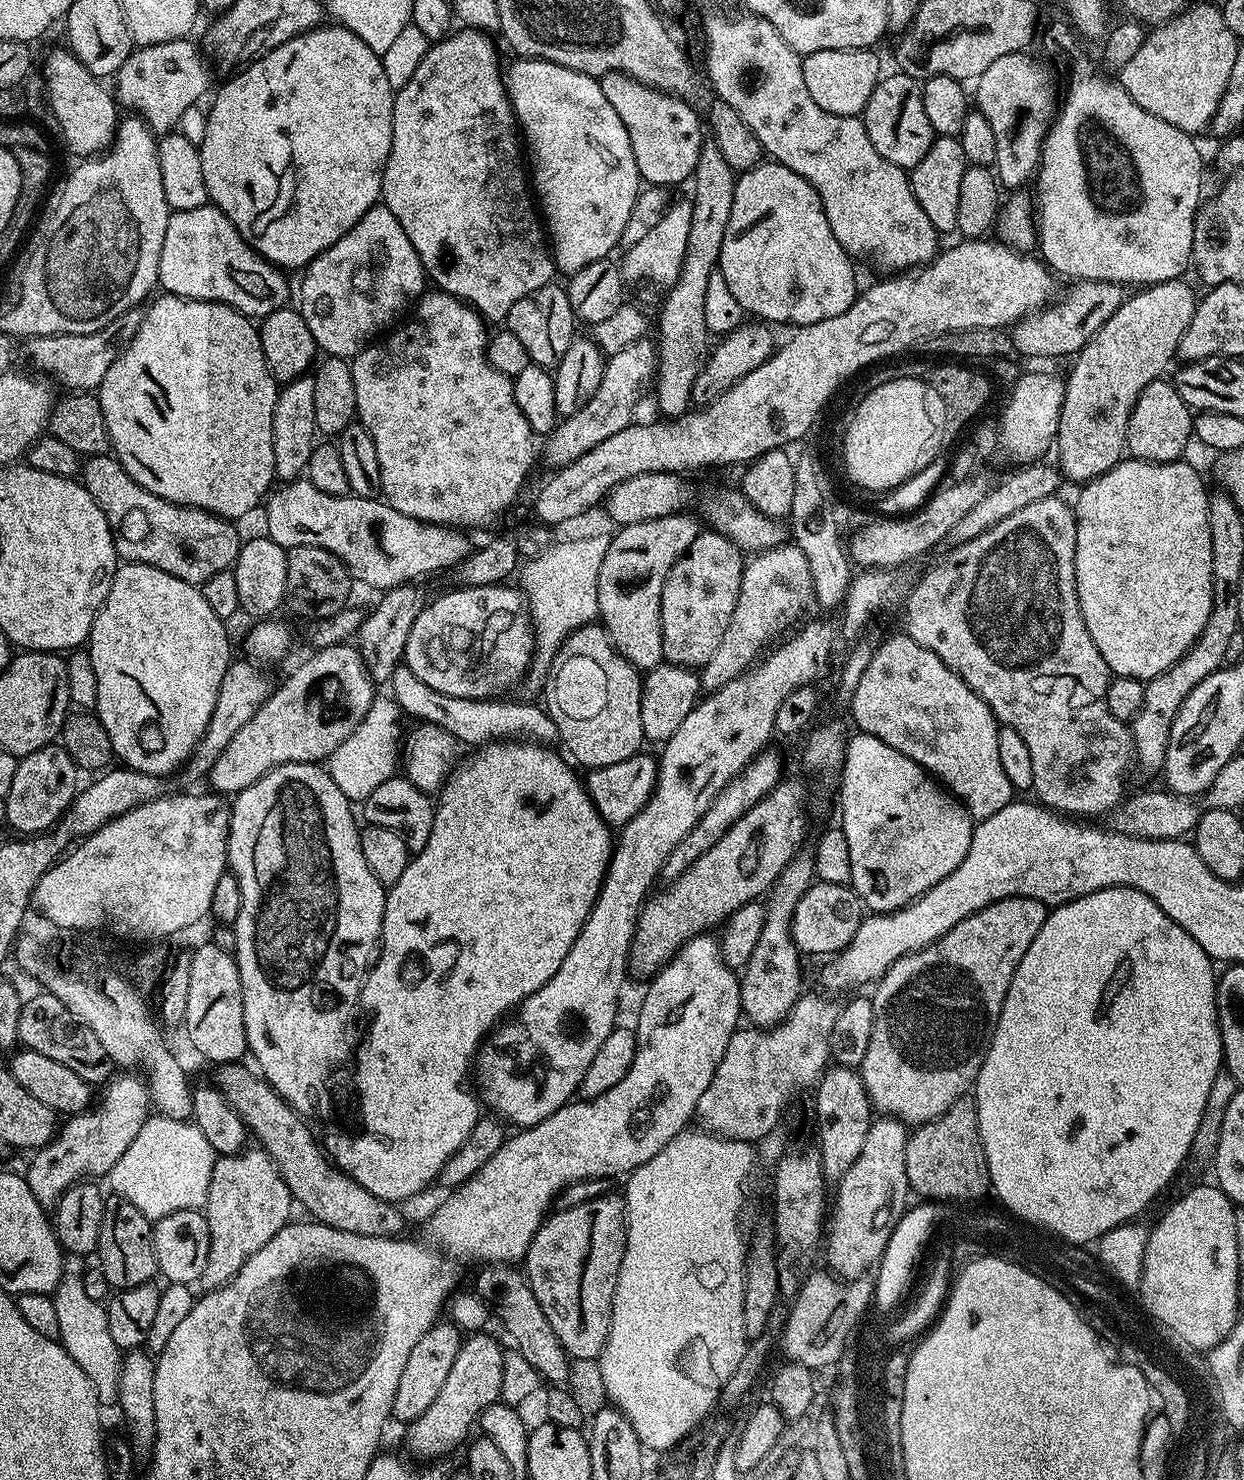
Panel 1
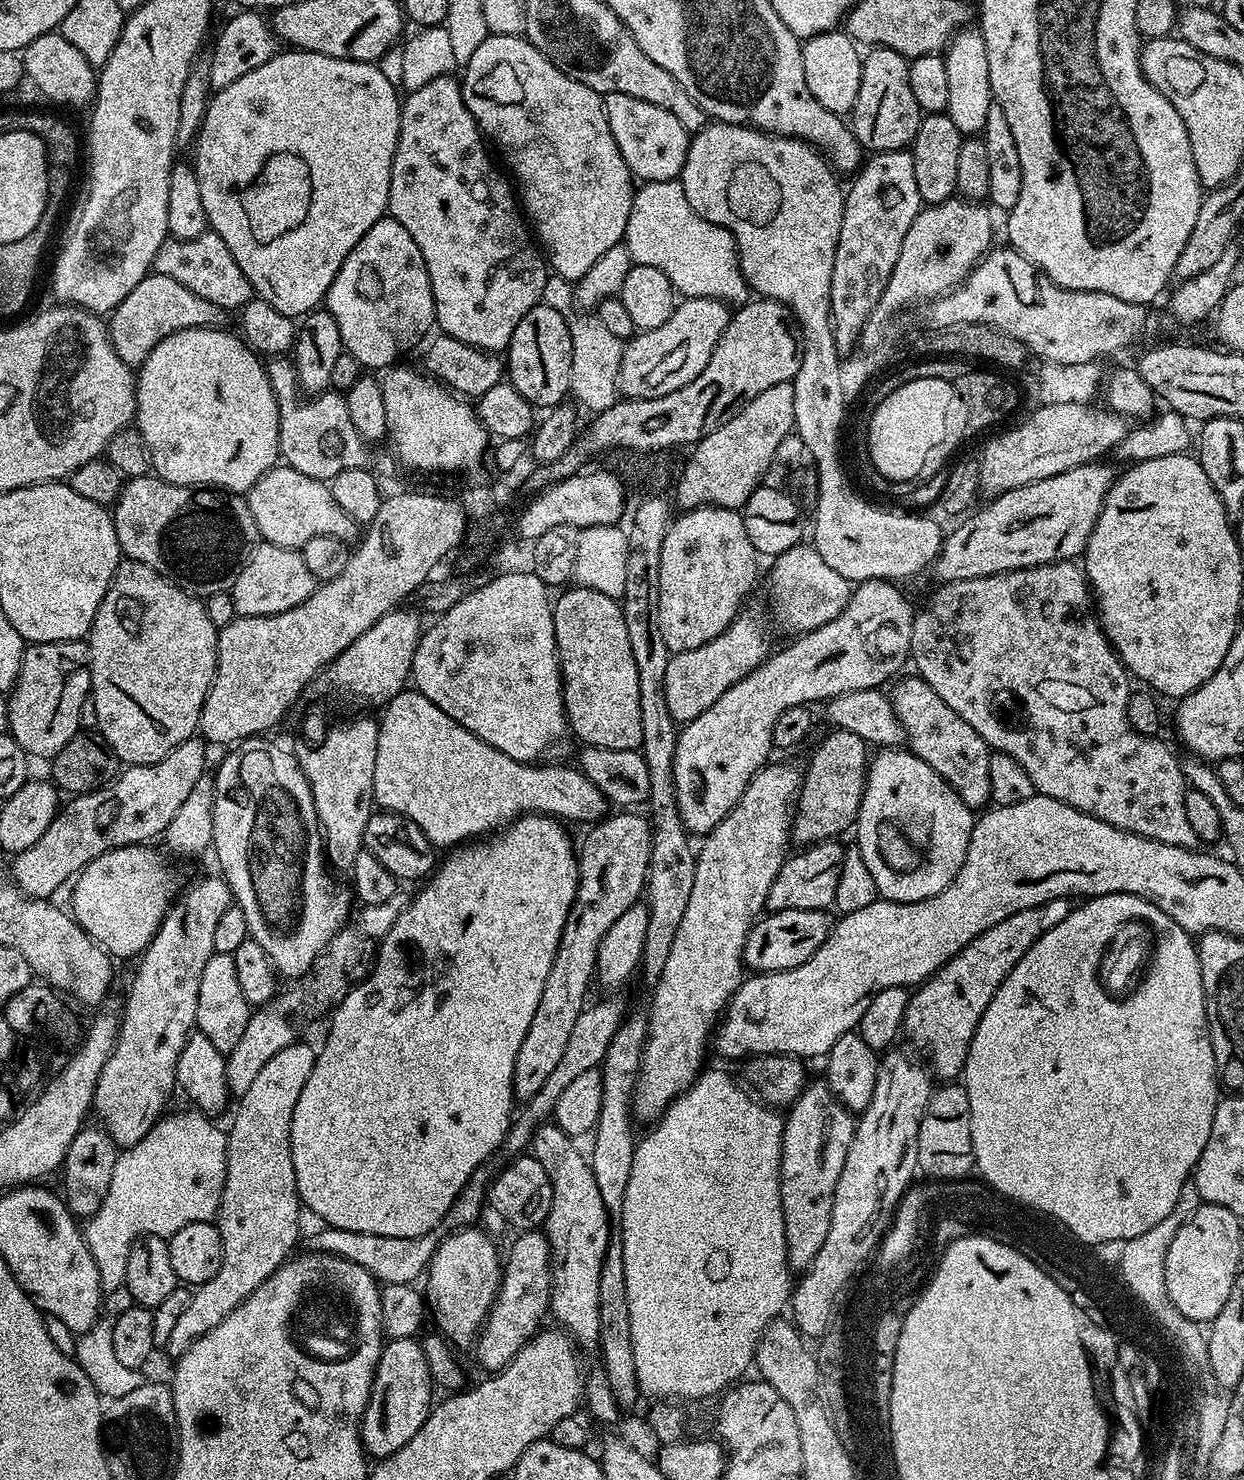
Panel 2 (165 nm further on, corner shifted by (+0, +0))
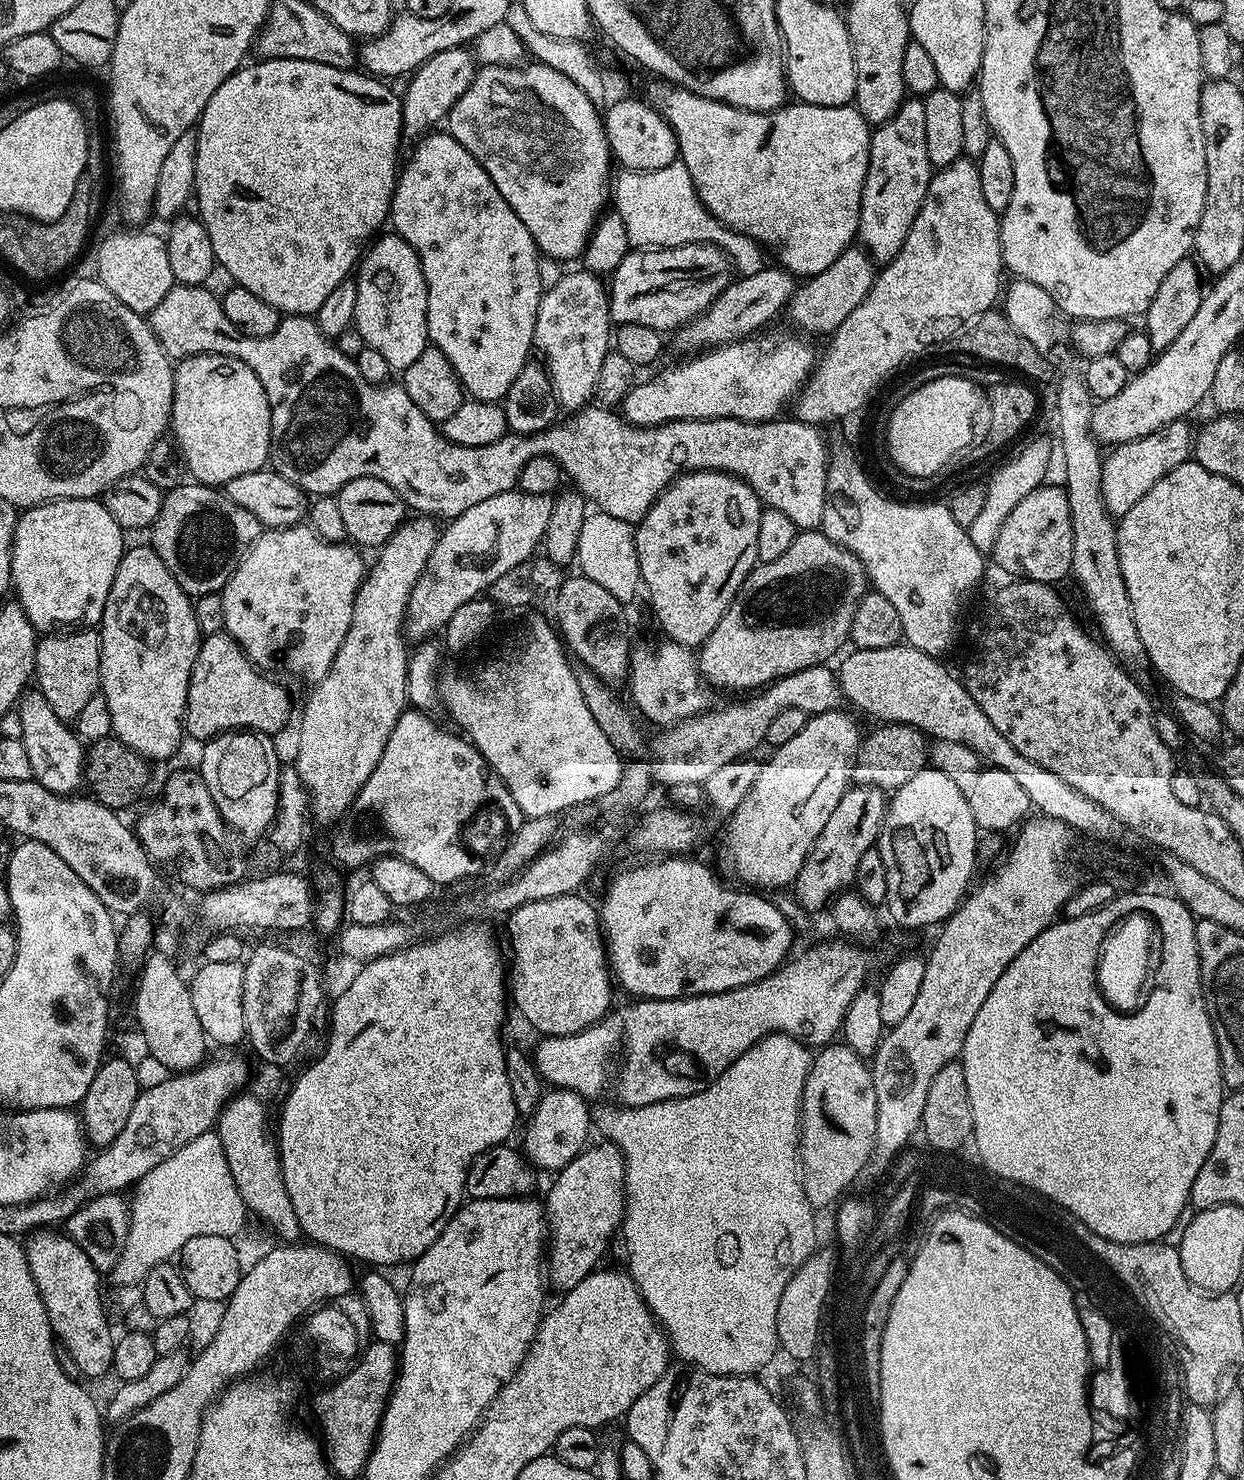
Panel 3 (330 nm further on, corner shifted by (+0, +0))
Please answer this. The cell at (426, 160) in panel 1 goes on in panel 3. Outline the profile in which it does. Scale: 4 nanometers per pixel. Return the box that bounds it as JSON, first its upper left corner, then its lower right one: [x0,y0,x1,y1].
[390,130,542,402]

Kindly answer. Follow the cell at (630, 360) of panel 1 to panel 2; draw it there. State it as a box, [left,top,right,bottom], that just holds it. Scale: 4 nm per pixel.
[619,296,730,400]

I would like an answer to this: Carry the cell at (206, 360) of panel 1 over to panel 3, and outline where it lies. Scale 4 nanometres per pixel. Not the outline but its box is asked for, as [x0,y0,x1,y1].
[170,354,272,486]

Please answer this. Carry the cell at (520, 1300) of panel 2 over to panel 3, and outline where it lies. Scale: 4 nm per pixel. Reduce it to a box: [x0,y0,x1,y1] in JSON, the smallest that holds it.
[546,1142,624,1294]

